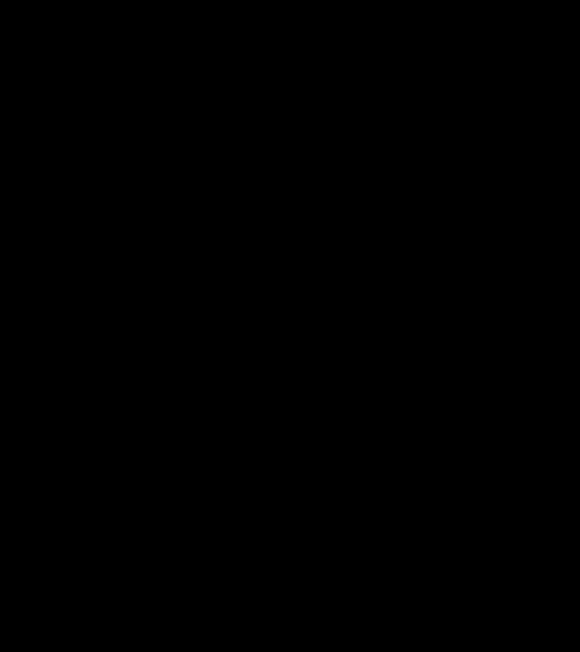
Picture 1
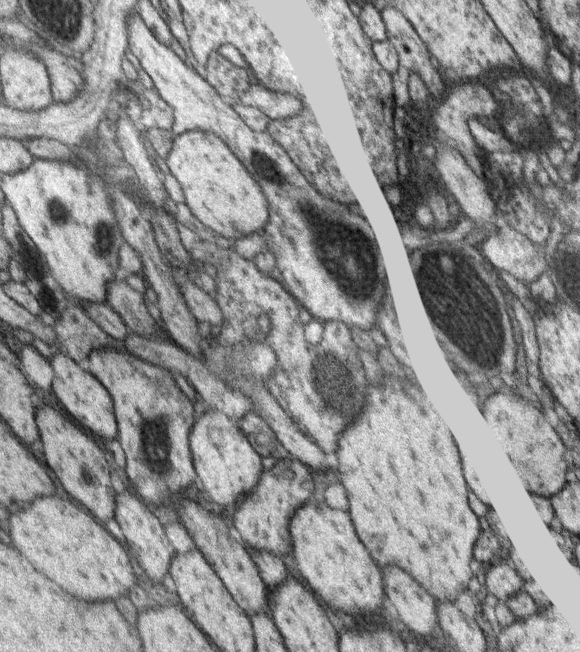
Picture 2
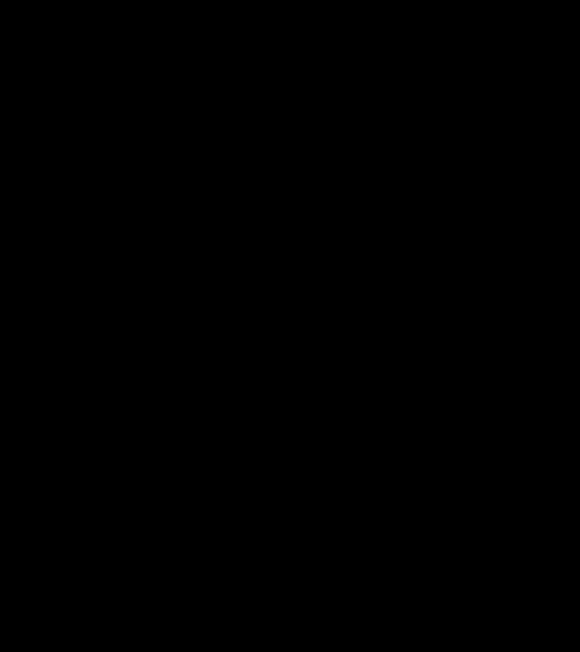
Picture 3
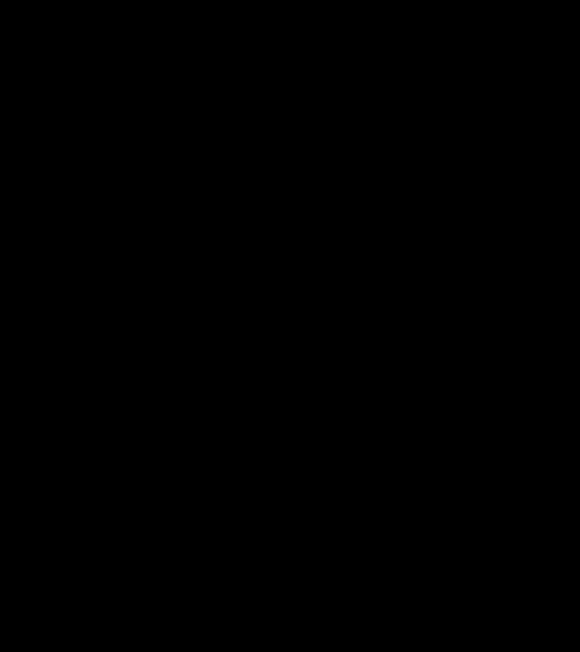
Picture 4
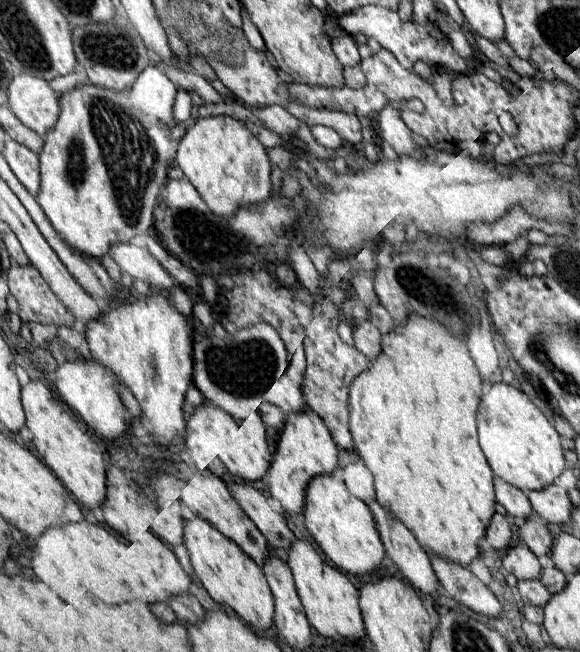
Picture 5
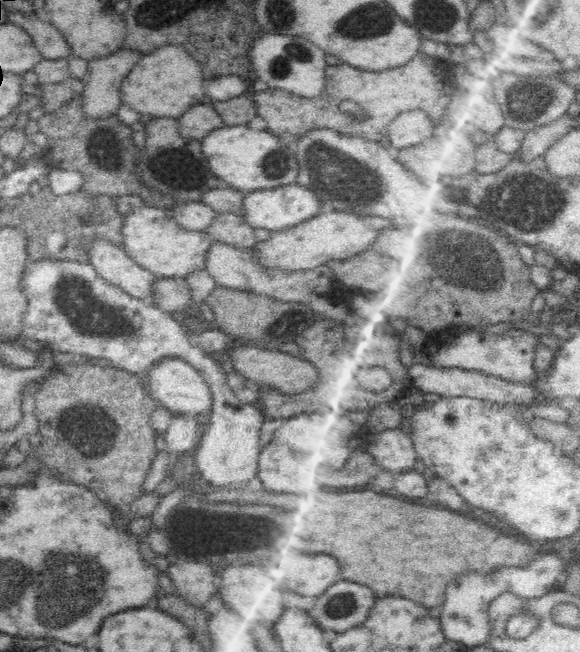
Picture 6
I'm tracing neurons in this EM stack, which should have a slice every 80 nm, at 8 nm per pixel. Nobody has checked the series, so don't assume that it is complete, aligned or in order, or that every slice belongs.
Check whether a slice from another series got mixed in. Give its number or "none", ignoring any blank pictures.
6

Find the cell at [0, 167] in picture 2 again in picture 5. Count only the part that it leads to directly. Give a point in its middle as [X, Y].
[26, 165]

